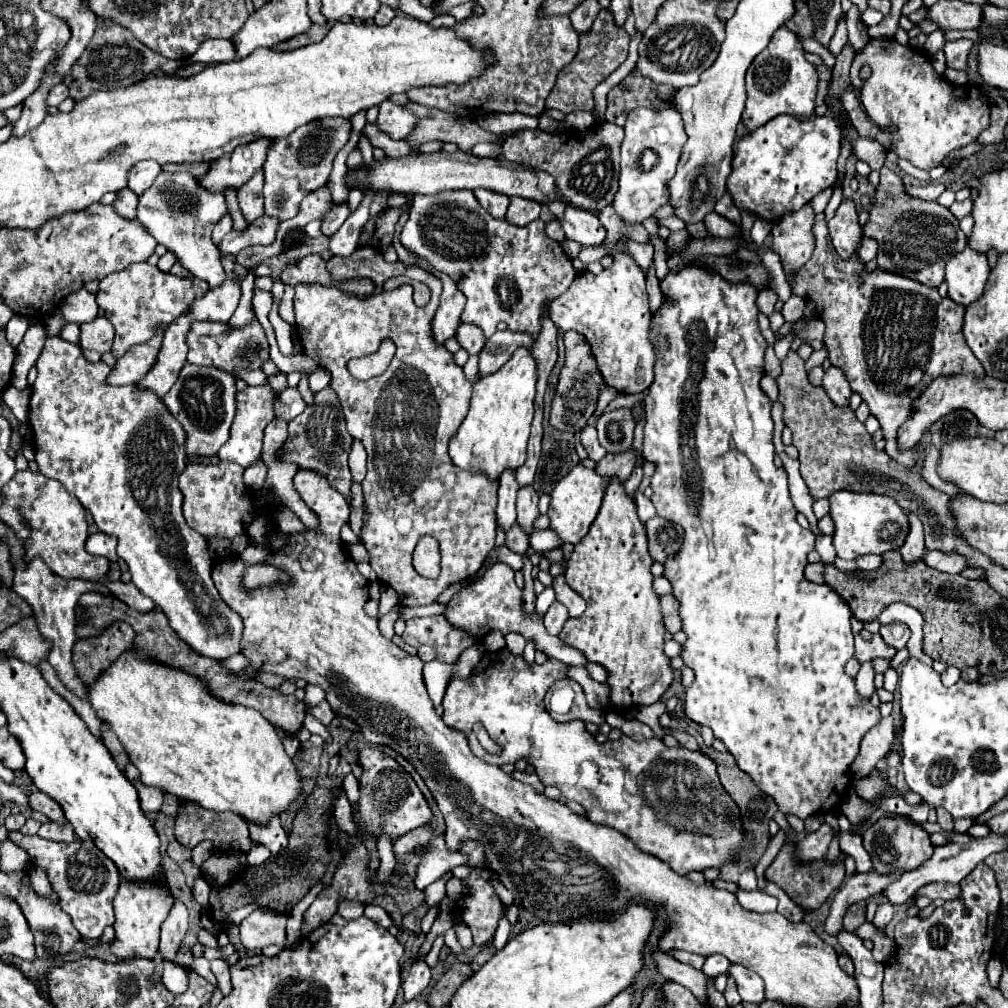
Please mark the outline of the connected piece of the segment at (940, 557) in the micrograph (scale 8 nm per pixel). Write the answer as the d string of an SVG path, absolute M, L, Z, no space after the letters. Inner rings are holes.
M933 550L925 554L925 562L927 566L933 566L941 572L947 574L959 574L961 570L965 570L965 558L961 558L961 554L945 554L941 550Z

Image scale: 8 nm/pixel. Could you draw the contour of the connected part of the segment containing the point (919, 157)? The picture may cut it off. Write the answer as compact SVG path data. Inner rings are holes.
M893 38L869 40L867 46L855 54L853 70L851 70L851 84L861 90L861 96L857 98L855 92L847 90L847 92L843 92L841 102L847 108L859 136L877 140L885 150L893 150L899 158L909 160L913 166L927 170L927 172L931 168L939 166L943 162L943 158L947 154L951 154L953 150L973 144L977 140L977 136L983 130L987 130L991 124L991 106L989 106L989 98L987 98L983 86L973 86L973 84L955 86L955 84L947 82L941 74L935 72L929 56L923 50L903 46L903 44L895 42ZM863 64L869 64L873 70L867 80L861 80L861 76L859 76L859 68Z

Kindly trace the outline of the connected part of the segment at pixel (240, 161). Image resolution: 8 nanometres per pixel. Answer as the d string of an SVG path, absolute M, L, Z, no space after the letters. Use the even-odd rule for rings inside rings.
M259 138L257 142L249 142L249 146L237 146L233 154L213 160L211 170L199 180L201 186L205 186L211 192L239 188L253 176L253 172L261 170L271 144L271 138Z

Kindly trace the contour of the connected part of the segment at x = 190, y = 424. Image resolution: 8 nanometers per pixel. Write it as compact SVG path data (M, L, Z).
M185 364L175 386L165 394L167 410L185 428L187 456L217 456L217 450L229 440L229 430L237 414L235 378L217 368Z

